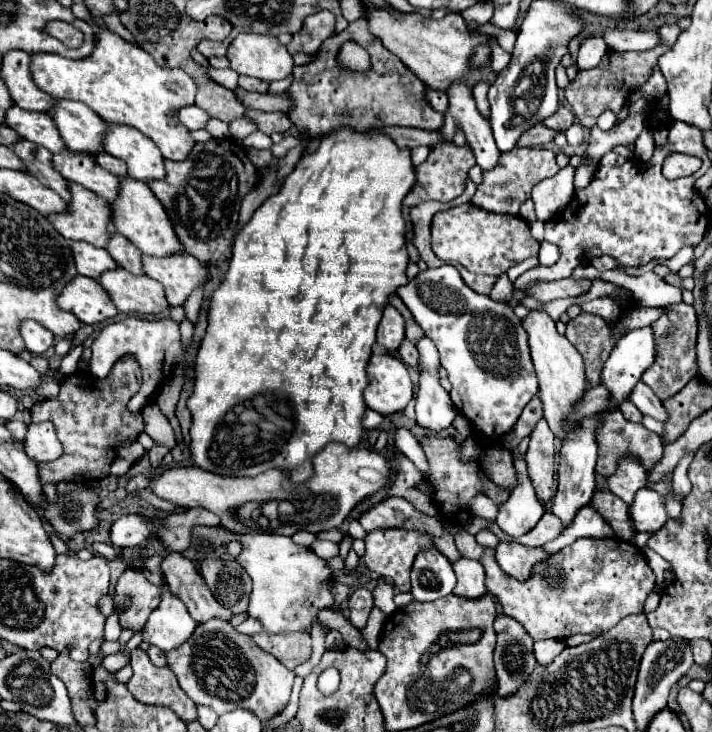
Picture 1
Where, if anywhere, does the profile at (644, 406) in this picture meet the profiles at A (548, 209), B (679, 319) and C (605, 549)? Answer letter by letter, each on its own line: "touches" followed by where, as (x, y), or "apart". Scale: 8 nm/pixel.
A: apart
B: touches (651, 389)
C: apart

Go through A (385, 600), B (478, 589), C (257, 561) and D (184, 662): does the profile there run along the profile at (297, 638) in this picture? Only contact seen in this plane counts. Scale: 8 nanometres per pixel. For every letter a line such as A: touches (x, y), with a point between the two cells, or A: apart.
A: apart
B: apart
C: touches (285, 631)
D: touches (270, 653)

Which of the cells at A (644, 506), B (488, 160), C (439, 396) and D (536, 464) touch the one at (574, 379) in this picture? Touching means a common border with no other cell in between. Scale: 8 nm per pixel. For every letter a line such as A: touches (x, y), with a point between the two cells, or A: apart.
A: apart
B: apart
C: apart
D: touches (549, 426)

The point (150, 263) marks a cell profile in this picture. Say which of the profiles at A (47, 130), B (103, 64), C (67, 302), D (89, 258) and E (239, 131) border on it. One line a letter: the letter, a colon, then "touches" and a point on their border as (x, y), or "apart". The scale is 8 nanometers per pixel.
A: apart
B: apart
C: apart
D: apart
E: apart

